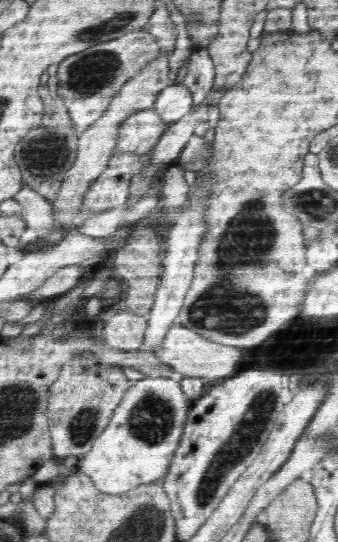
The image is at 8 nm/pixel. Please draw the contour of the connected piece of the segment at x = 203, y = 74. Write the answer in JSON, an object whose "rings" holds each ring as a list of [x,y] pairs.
{"rings":[[[207,49],[192,52],[188,63],[182,84],[190,90],[193,97],[192,107],[196,107],[202,104],[213,90],[215,67]]]}

